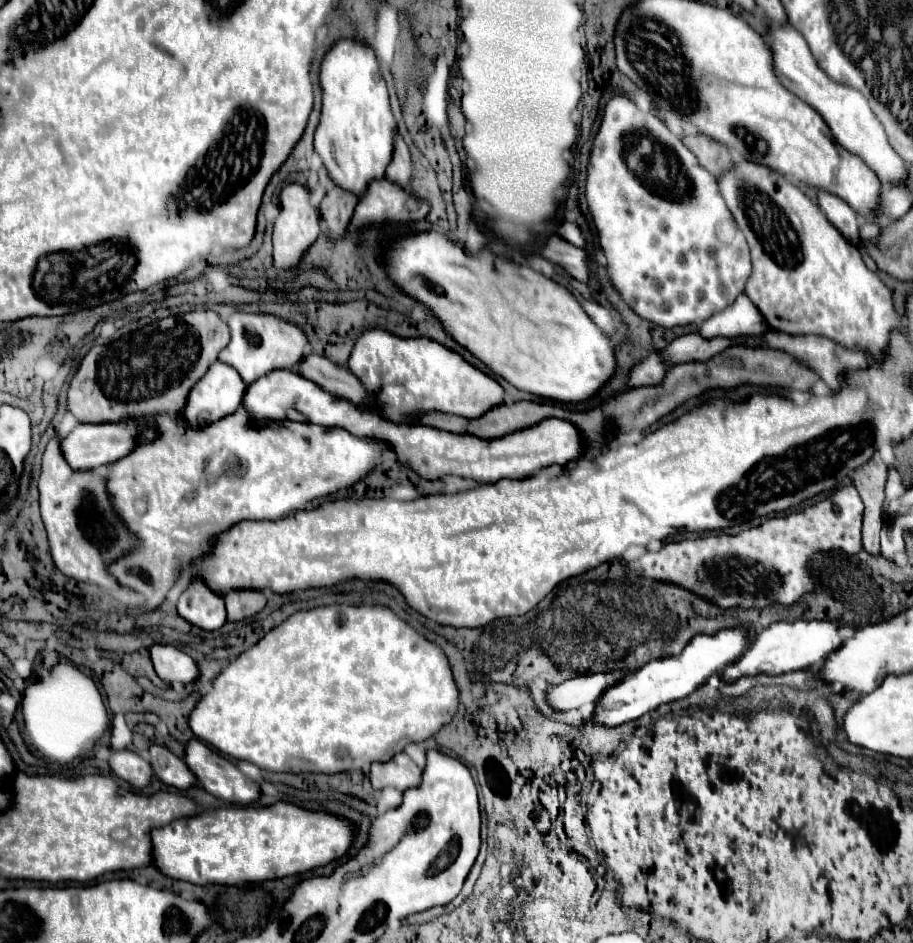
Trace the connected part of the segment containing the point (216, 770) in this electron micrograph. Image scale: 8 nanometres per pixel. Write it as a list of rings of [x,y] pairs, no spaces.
[[[199,740],[189,742],[189,746],[185,750],[185,762],[191,768],[191,772],[197,776],[197,782],[215,798],[221,798],[231,804],[251,804],[251,802],[257,802],[261,796],[261,788],[255,780],[247,778],[243,772],[239,772],[239,768],[235,764],[231,764],[229,760],[225,760],[221,754],[213,752]]]

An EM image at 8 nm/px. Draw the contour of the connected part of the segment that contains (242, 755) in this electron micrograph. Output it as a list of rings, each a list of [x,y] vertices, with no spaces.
[[[325,606],[325,608],[313,608],[305,612],[295,612],[289,616],[283,624],[273,628],[269,634],[265,634],[263,640],[259,640],[253,648],[239,654],[213,682],[213,690],[205,694],[197,706],[193,708],[189,716],[189,728],[193,730],[195,738],[201,738],[219,752],[237,758],[247,760],[263,770],[273,772],[323,772],[323,774],[337,774],[347,770],[365,770],[373,762],[387,762],[395,754],[403,752],[403,748],[411,742],[423,742],[431,738],[443,724],[449,724],[457,712],[459,704],[459,690],[453,682],[451,666],[447,662],[447,656],[441,648],[437,648],[433,642],[425,640],[419,632],[415,632],[407,622],[397,618],[389,608],[377,606],[377,608],[365,608],[365,606]]]

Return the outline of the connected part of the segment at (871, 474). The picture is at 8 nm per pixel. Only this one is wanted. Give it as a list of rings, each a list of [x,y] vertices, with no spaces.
[[[879,452],[873,454],[871,462],[859,466],[859,470],[851,474],[851,480],[865,504],[863,548],[871,556],[879,556],[879,532],[885,524],[883,502],[885,502],[885,482],[887,482],[887,466],[883,464]]]

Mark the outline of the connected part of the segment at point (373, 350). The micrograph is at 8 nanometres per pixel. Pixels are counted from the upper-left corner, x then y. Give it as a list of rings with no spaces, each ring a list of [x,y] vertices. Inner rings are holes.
[[[369,330],[357,340],[349,358],[349,370],[359,376],[371,394],[375,394],[383,408],[381,416],[403,424],[409,424],[407,416],[431,410],[477,418],[487,410],[501,406],[505,400],[503,388],[491,376],[473,368],[457,352],[427,338],[399,338],[385,330]]]

